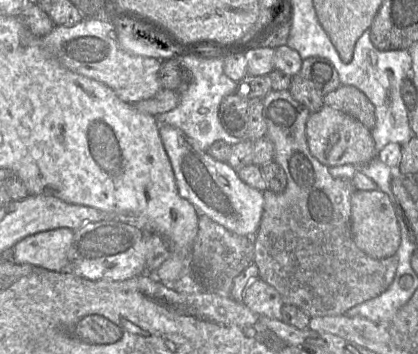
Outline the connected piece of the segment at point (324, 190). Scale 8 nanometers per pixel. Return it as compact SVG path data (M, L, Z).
M271 90L263 98L263 117L267 125L265 136L273 144L273 161L283 168L287 186L282 193L269 189L263 192L260 227L252 237L253 262L258 267L258 277L278 291L284 304L295 305L310 317L336 316L386 291L394 280L398 257L395 254L375 259L356 246L351 231L351 196L356 189L352 180L333 177L329 167L311 154L306 137L306 123L310 115L309 109L297 102L289 90Z

